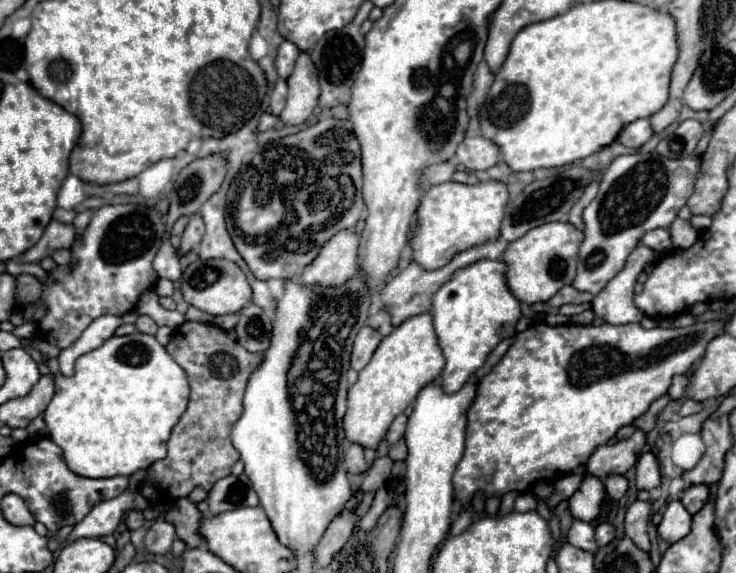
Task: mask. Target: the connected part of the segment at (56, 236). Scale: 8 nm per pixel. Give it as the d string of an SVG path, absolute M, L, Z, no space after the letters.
M53 219L47 227L43 237L37 241L37 245L33 245L29 251L23 253L23 261L25 263L39 263L43 257L51 255L57 249L69 249L75 241L75 225L71 223L61 223L57 219Z

